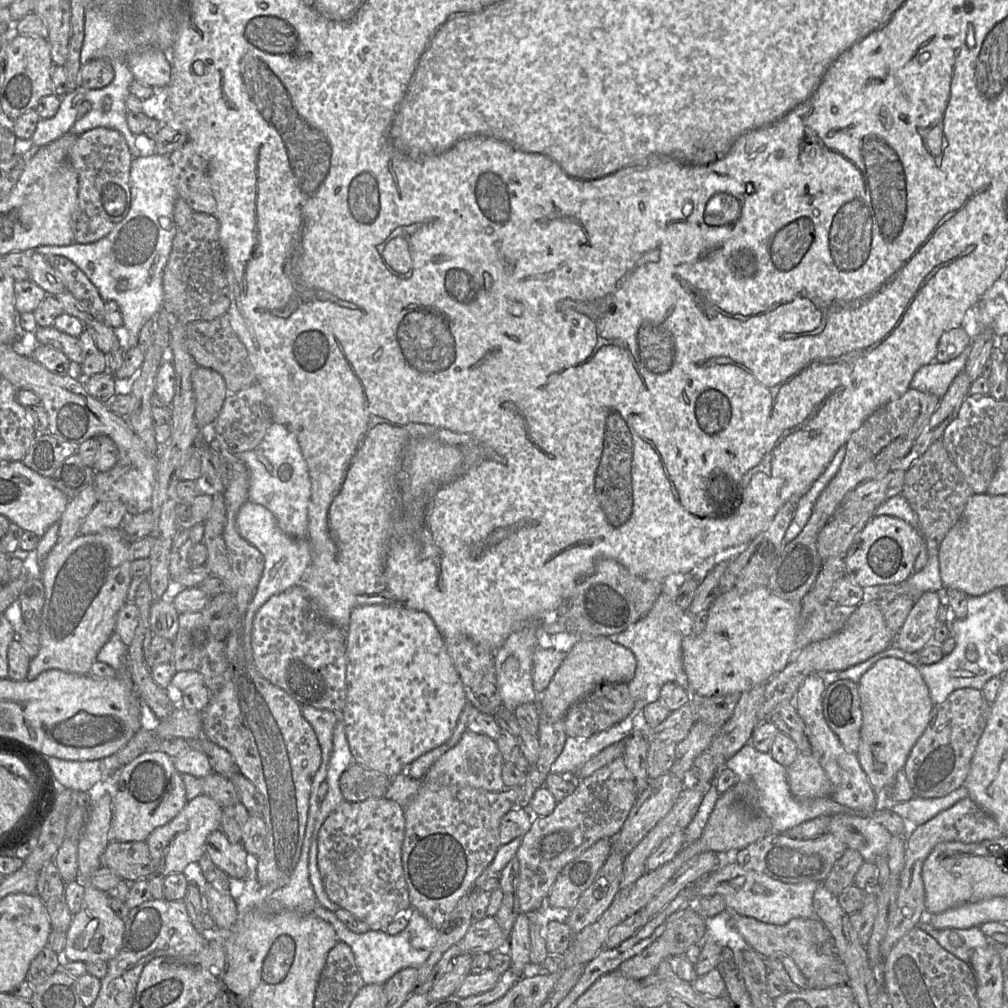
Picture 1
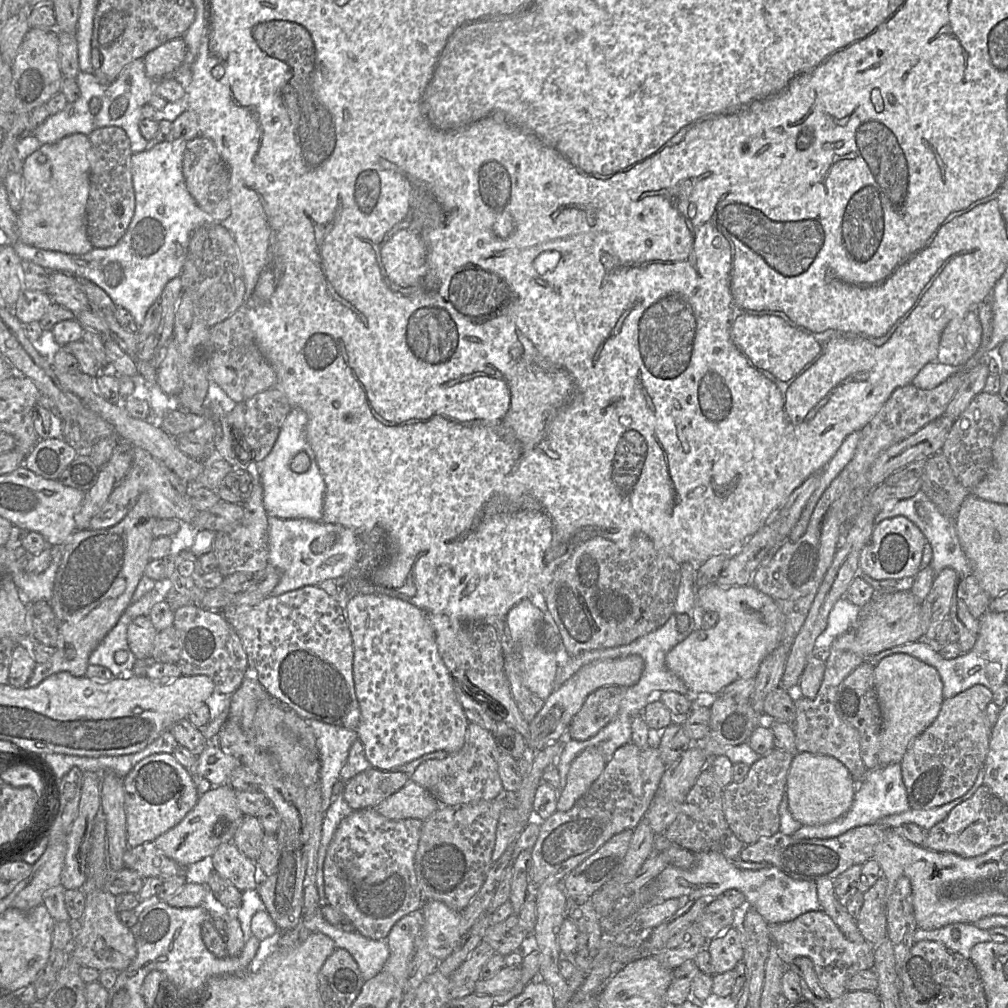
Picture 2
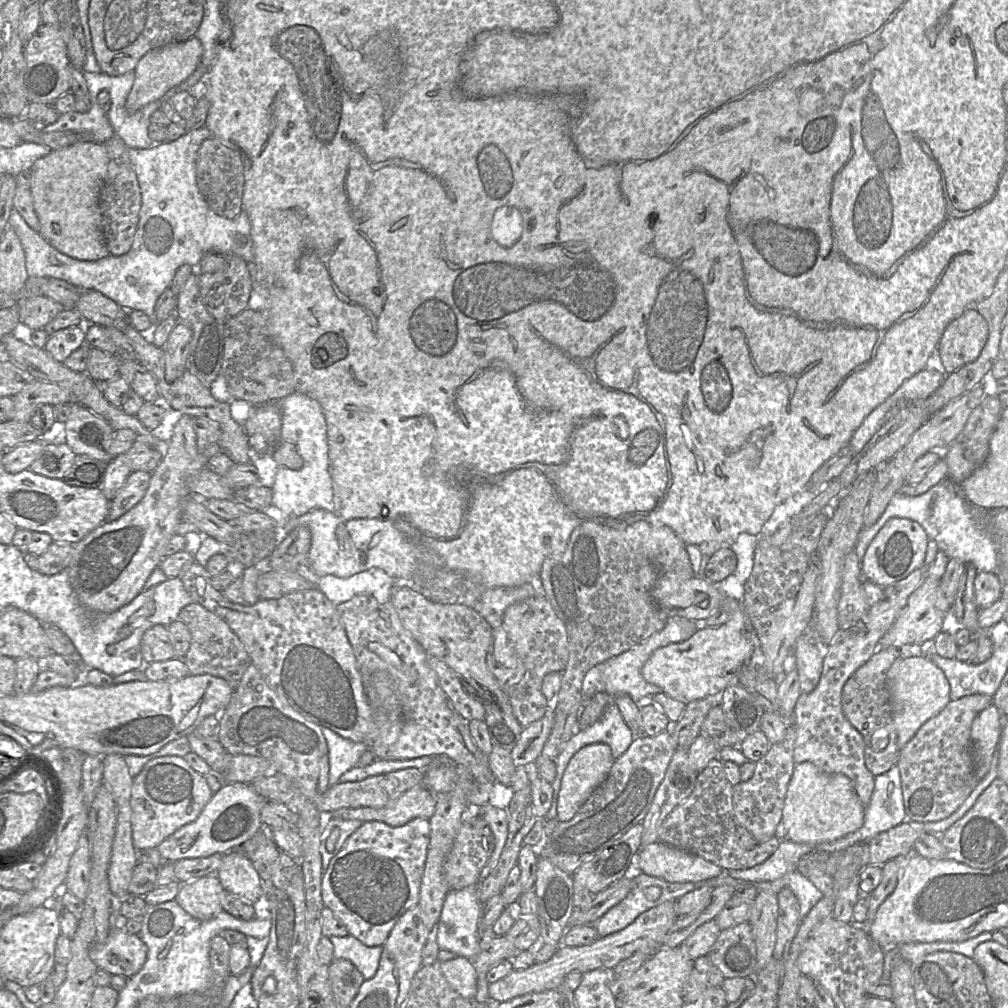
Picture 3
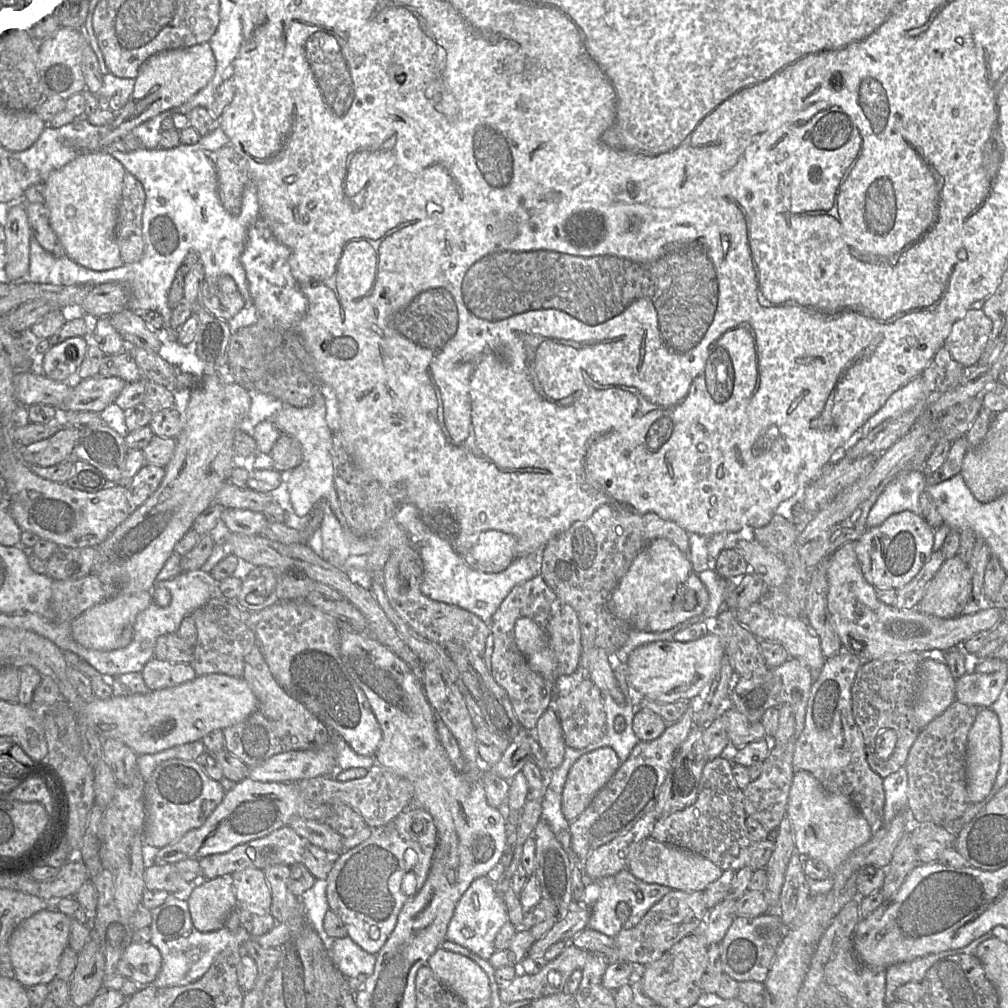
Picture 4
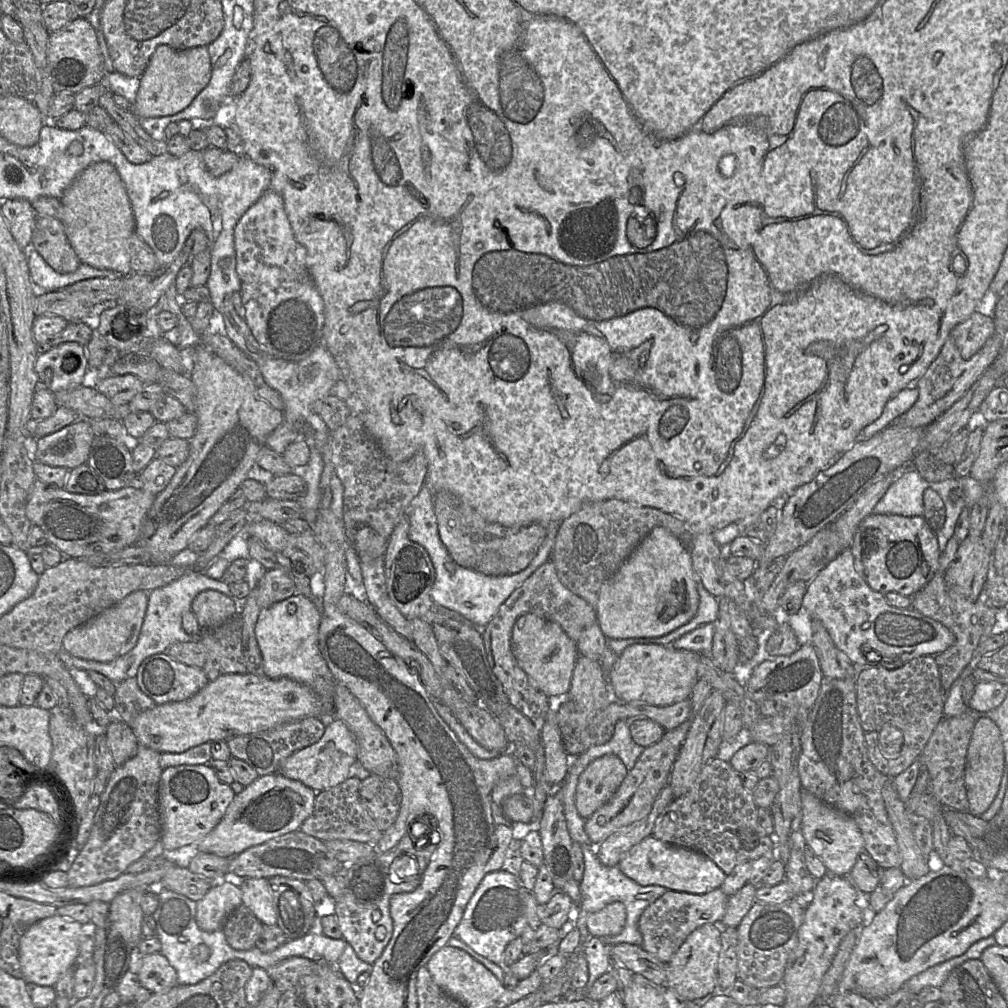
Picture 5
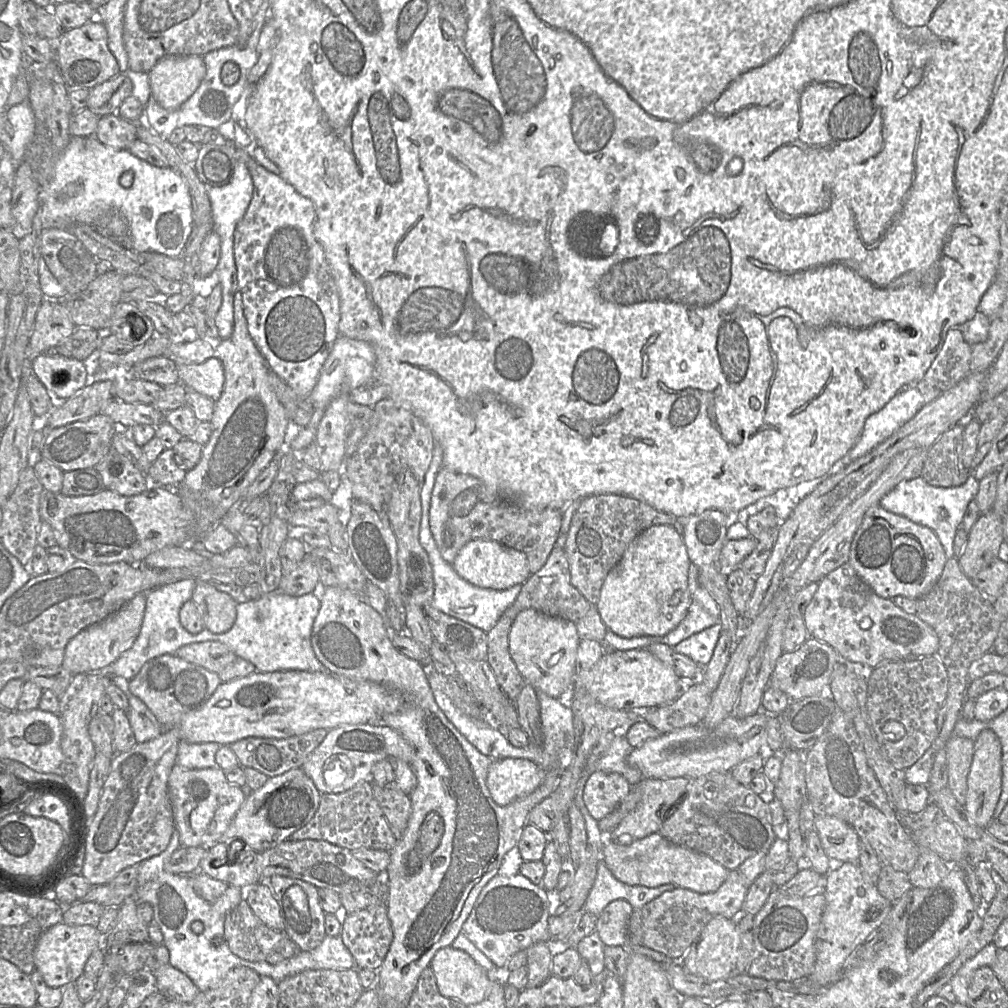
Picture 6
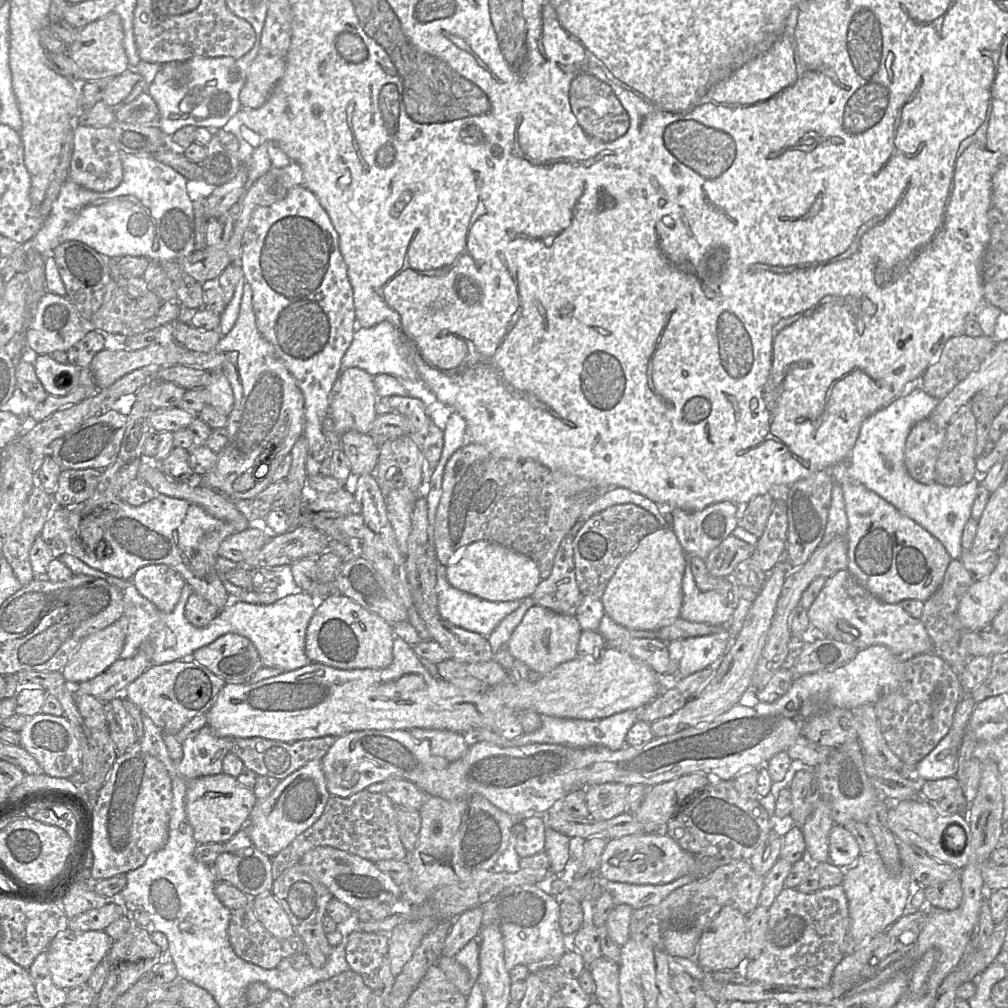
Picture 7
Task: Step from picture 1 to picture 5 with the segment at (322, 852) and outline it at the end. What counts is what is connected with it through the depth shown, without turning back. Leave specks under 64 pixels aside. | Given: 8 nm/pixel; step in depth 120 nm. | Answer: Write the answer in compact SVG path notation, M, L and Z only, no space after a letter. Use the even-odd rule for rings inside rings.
M430 820L427 826L429 836L424 838L419 837L420 839L427 839L428 841L422 843L421 840L417 839L418 836L415 835L415 831L422 827L423 824L424 823L419 824L418 822L414 823L411 830L414 836L411 838L410 835L406 833L392 849L386 852L376 850L369 856L347 865L347 888L341 897L334 899L336 900L335 916L342 938L351 945L358 958L368 964L373 965L375 963L392 937L393 920L390 915L389 906L391 897L394 894L409 893L415 890L422 879L424 869L434 856L434 849L436 849L436 844L439 842L438 831L435 829L434 821Z

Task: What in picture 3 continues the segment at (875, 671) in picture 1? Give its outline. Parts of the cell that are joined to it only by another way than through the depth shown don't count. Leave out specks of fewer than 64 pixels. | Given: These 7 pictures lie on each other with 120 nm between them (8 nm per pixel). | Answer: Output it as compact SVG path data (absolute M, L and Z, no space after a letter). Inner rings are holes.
M899 657L887 672L897 745L902 750L927 721L937 716L951 701L950 686L943 671L926 657Z

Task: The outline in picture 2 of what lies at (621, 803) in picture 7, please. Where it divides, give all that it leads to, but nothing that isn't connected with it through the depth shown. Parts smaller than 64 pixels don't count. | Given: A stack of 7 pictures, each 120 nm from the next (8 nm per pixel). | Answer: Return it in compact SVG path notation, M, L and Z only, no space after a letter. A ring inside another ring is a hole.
M594 747L583 750L571 763L566 784L558 794L557 811L570 810L603 771L606 760Z

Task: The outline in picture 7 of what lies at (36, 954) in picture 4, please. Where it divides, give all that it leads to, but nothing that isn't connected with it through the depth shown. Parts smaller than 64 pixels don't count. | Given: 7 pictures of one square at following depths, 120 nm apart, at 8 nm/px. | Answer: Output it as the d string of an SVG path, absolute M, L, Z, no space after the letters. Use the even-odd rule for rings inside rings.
M68 928L63 933L59 933L45 950L53 983L57 987L66 991L73 987L87 983L97 965L108 955L111 945L112 940L105 931L73 932Z

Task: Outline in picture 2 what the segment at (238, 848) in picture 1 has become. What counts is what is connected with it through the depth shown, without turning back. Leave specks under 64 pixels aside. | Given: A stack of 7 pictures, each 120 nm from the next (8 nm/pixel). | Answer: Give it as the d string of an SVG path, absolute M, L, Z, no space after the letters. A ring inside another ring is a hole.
M233 842L219 845L211 857L214 870L238 890L242 892L256 889L258 865L245 856Z

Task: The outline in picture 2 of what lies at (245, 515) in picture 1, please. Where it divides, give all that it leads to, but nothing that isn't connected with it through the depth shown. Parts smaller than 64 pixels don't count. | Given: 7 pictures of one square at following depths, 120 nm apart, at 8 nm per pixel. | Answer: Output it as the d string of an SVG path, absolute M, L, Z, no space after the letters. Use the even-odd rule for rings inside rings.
M268 517L268 563L280 572L280 580L270 596L306 586L317 586L325 580L348 574L362 554L361 535L356 531L334 524L307 519L281 519Z

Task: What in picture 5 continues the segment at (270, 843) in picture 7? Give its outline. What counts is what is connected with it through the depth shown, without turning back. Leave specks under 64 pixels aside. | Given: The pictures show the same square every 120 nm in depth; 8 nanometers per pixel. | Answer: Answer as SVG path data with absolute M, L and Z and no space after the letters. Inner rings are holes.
M278 773L259 776L251 784L245 786L241 793L235 795L217 826L195 842L195 848L198 852L212 853L223 858L233 858L252 846L298 830L312 814L315 798L316 792L300 781L286 778Z

